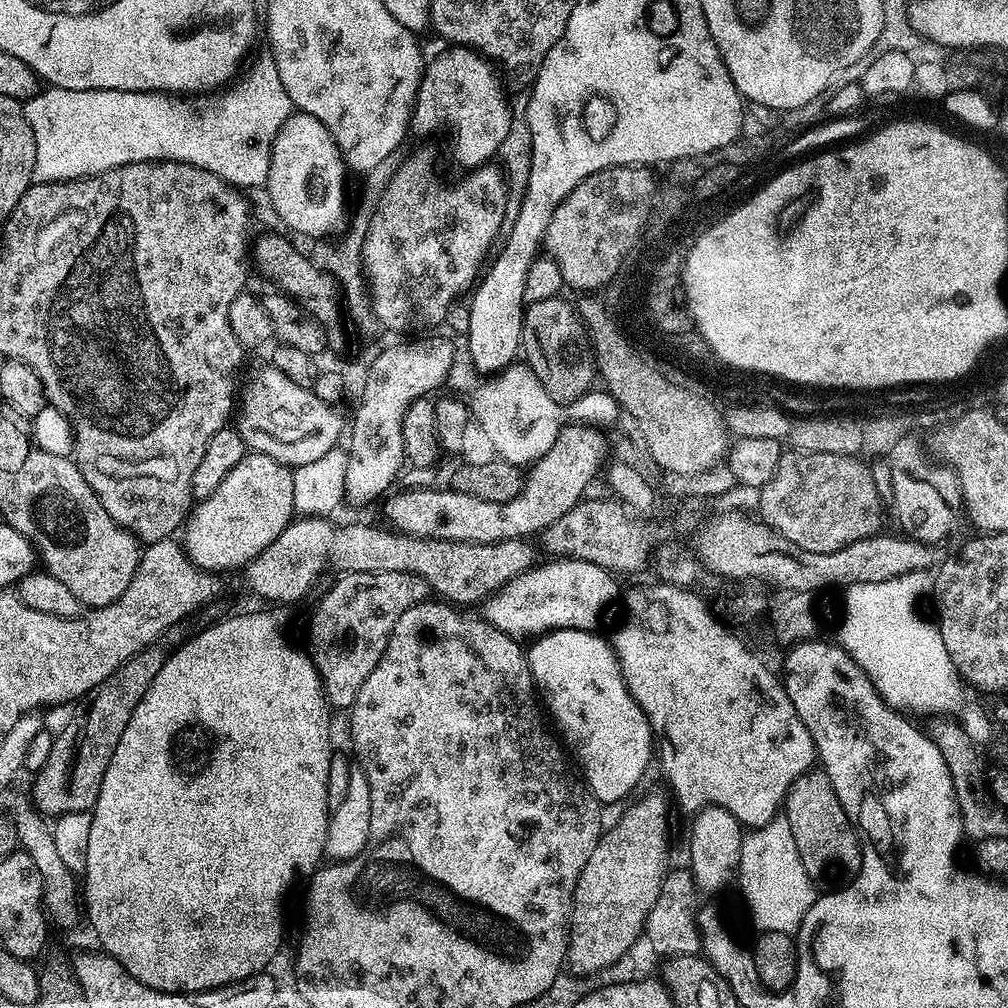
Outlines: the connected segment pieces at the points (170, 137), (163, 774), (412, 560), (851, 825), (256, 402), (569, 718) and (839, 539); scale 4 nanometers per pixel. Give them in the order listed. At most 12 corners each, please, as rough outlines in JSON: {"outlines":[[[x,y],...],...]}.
{"outlines":[[[272,55],[215,94],[23,101],[33,181],[177,160],[267,185],[294,109]],[[244,612],[165,659],[82,904],[138,982],[265,971],[332,716]],[[301,515],[244,565],[292,604],[327,564],[409,572],[456,606],[533,567],[527,539],[427,540]],[[824,771],[784,798],[798,858],[817,885],[860,873],[862,837]],[[276,368],[240,398],[245,447],[291,468],[337,447],[340,406]],[[557,628],[526,655],[555,731],[608,806],[654,760],[613,645]],[[785,451],[763,523],[814,554],[881,531],[855,455]]]}

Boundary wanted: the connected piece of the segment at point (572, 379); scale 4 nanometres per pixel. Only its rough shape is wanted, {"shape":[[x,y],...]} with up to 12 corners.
{"shape":[[525,307],[522,356],[558,404],[598,376],[579,311]]}

